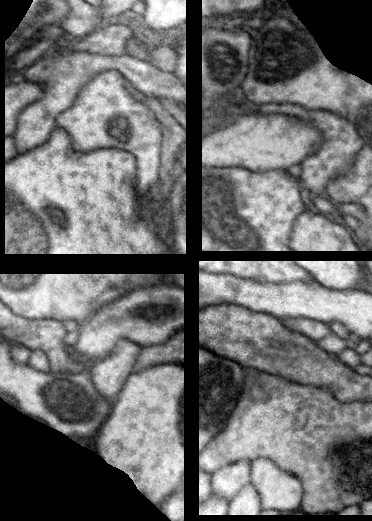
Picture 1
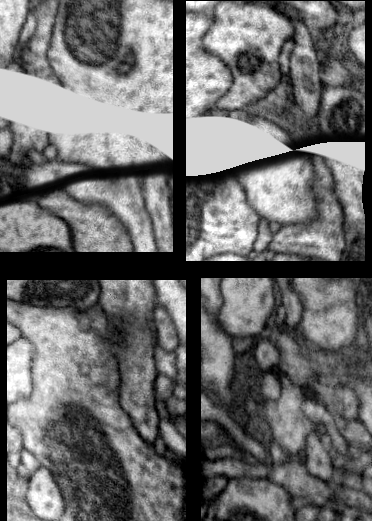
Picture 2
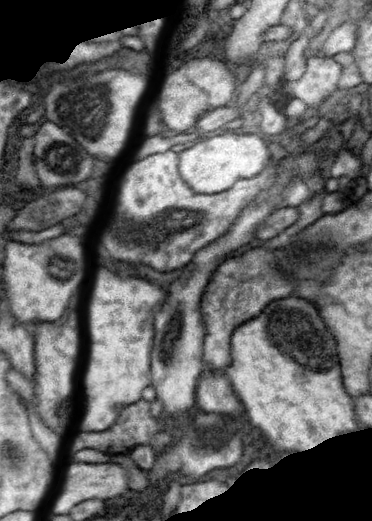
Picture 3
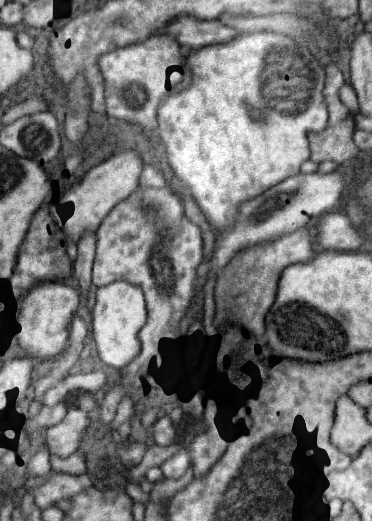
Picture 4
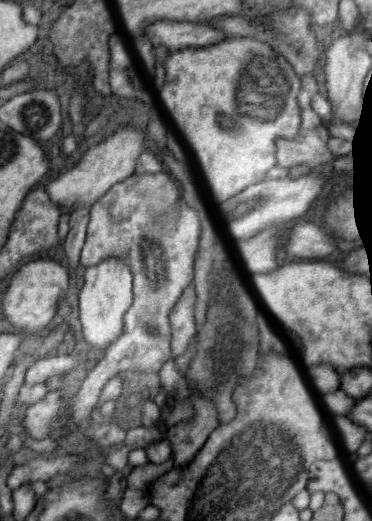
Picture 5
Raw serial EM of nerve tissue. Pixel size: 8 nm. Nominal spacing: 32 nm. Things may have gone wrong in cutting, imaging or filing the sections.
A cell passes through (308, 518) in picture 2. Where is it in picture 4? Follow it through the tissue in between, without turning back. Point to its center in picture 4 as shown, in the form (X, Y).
(52, 517)

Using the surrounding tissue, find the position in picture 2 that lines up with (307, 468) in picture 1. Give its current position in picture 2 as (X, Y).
(50, 393)

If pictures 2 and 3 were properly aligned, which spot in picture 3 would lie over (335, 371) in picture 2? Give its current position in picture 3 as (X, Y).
(249, 57)

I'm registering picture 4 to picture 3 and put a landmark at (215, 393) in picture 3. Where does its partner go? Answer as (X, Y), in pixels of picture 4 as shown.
(329, 230)

